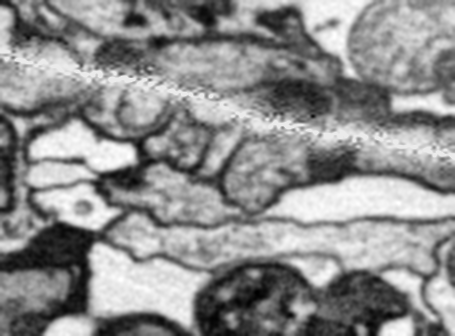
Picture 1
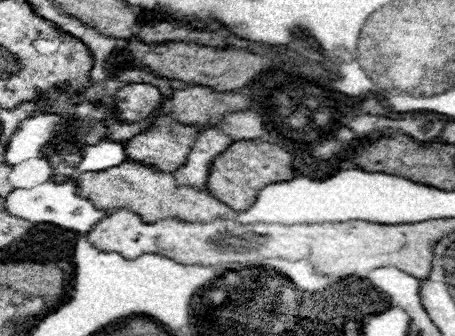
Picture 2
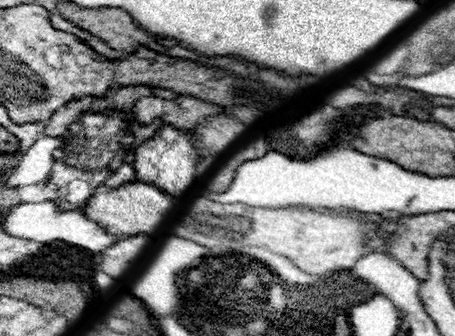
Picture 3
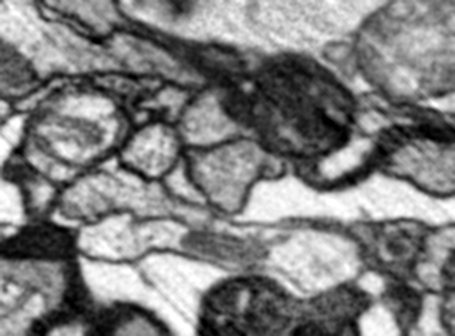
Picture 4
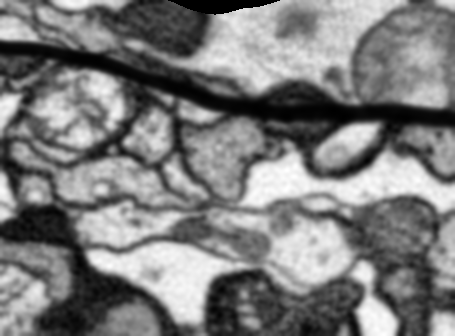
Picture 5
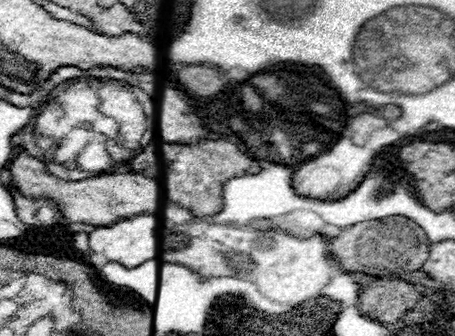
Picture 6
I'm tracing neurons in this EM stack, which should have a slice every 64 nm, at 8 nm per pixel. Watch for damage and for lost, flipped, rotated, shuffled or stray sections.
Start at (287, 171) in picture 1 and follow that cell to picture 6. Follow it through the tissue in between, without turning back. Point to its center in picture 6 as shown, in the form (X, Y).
(192, 175)

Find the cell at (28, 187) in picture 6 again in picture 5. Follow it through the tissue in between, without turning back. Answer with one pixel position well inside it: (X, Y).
(91, 181)

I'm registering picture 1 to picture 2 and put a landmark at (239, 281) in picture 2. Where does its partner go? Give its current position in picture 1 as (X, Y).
(249, 283)

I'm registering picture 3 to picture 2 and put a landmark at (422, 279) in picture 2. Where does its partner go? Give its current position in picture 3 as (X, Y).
(413, 269)

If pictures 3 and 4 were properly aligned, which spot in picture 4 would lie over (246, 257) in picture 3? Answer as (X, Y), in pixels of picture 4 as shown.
(260, 273)

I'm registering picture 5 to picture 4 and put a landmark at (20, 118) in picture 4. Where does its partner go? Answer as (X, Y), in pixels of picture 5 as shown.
(22, 99)

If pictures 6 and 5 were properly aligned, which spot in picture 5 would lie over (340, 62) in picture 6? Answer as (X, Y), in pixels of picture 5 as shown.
(346, 84)

